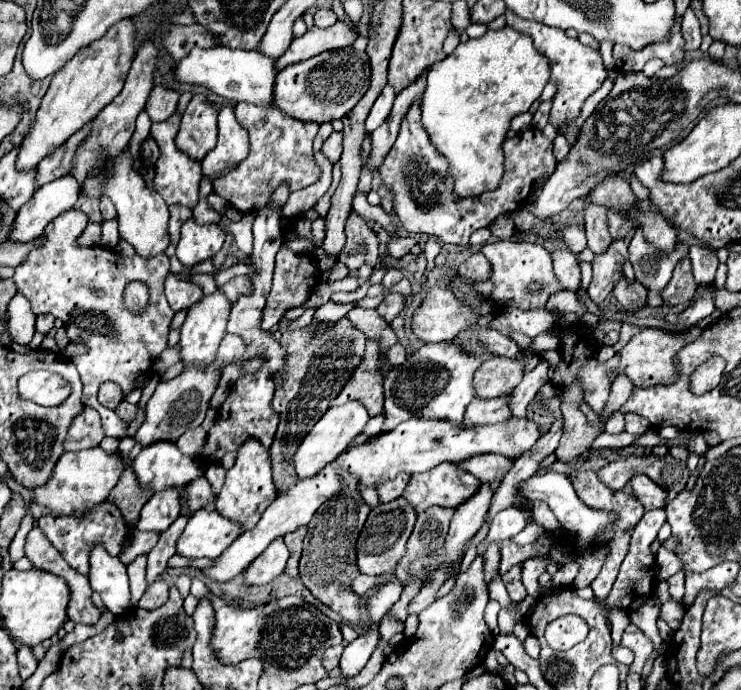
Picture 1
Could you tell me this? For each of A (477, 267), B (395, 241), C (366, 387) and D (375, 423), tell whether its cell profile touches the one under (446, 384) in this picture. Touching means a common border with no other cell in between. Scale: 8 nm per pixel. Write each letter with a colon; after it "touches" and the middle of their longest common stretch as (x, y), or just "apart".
A: apart
B: apart
C: touches (383, 393)
D: touches (384, 422)

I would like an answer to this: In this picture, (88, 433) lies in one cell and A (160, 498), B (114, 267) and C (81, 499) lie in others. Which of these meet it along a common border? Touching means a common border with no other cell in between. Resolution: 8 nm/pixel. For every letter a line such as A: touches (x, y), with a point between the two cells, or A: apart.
A: apart
B: touches (90, 406)
C: touches (83, 449)

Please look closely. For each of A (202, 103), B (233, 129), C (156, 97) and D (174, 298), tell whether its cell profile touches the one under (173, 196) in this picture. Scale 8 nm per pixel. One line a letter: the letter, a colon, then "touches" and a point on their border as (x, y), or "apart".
A: touches (178, 146)
B: touches (200, 168)
C: touches (165, 119)
D: apart

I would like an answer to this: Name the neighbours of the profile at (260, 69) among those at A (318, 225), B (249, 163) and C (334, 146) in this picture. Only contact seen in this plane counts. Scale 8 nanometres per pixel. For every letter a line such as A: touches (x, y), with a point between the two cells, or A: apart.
A: apart
B: touches (256, 105)
C: apart

